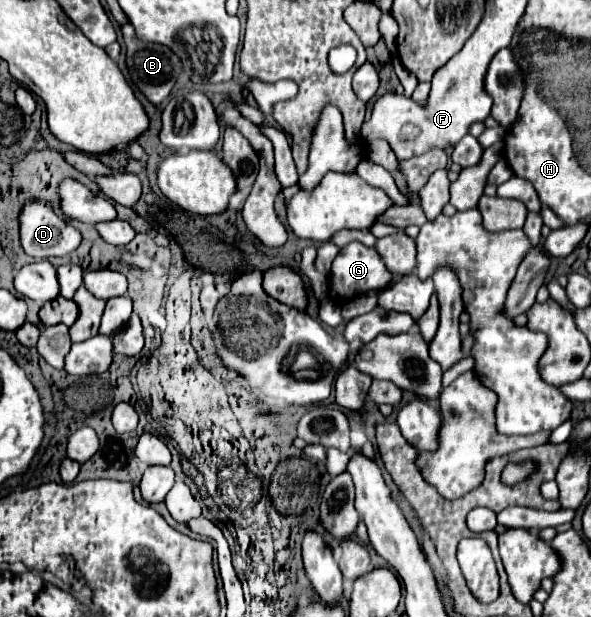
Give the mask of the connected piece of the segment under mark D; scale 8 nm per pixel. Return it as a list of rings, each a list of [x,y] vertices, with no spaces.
[[[26,199],[20,211],[20,243],[26,255],[34,259],[48,259],[48,257],[64,257],[78,249],[82,235],[78,229],[68,225],[62,217],[54,213],[54,209],[44,199]]]

